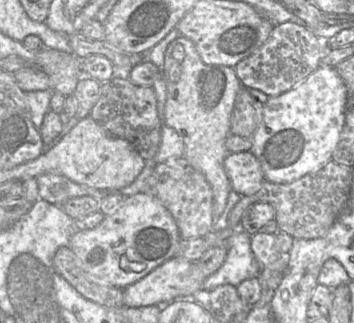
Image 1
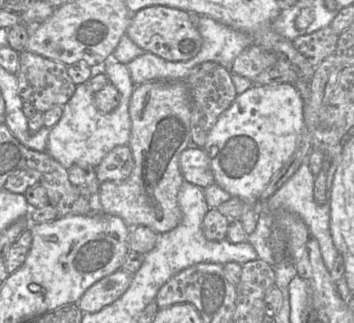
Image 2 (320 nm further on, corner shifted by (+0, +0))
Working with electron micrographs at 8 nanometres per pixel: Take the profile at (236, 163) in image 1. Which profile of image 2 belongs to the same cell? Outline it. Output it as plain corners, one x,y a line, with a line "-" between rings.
203,148
185,149
180,154
179,164
185,181
202,189
215,183
211,160

